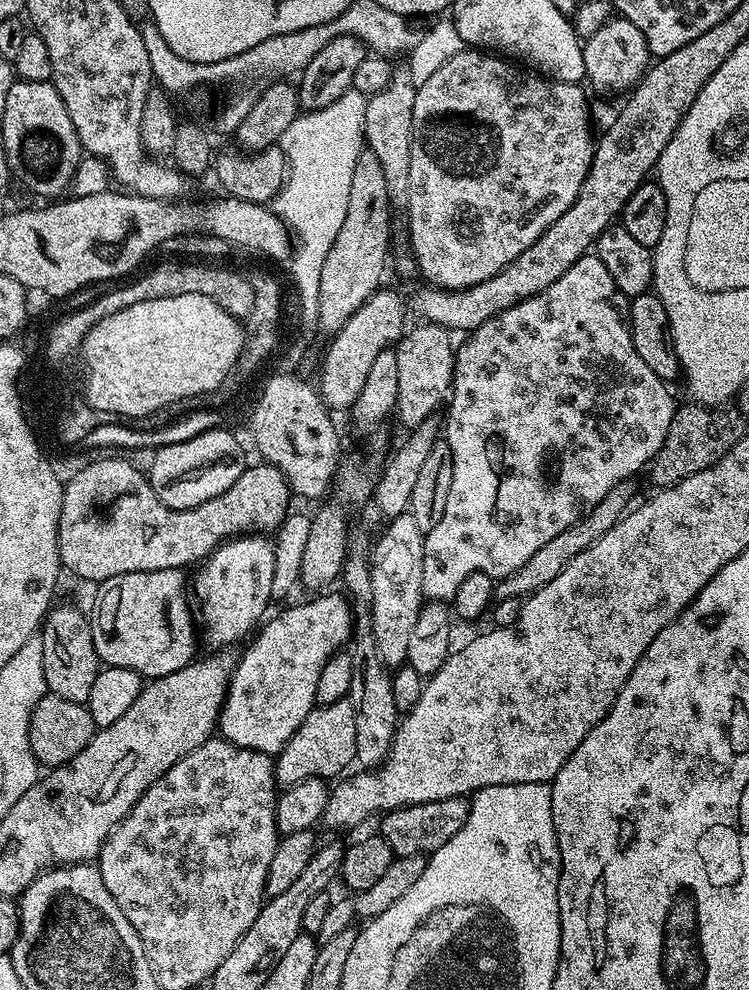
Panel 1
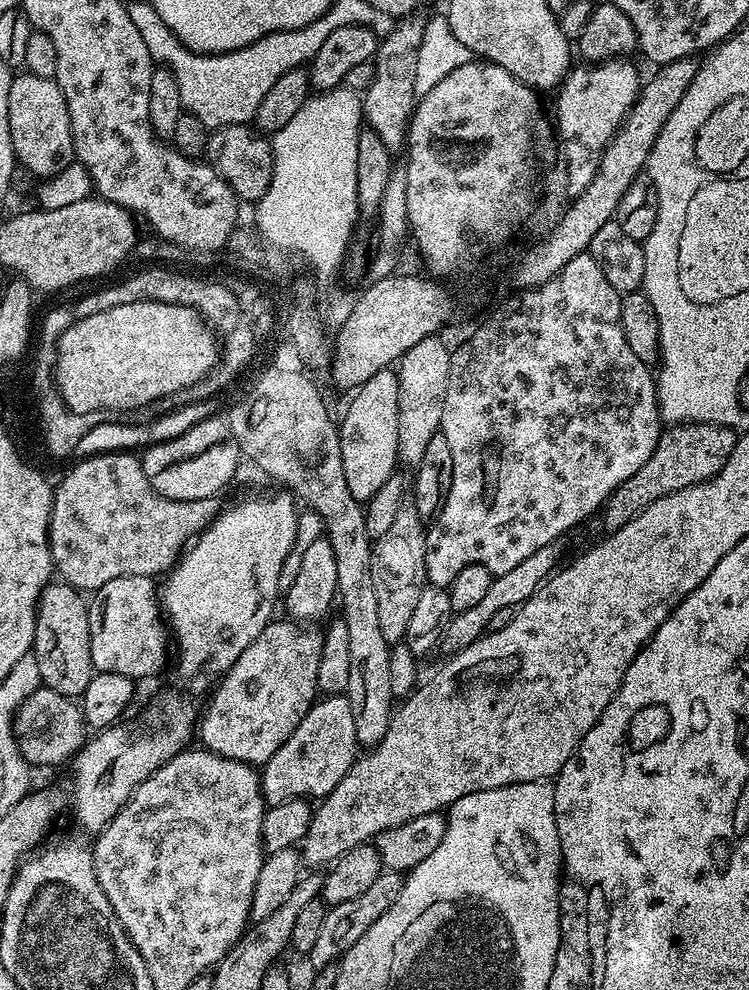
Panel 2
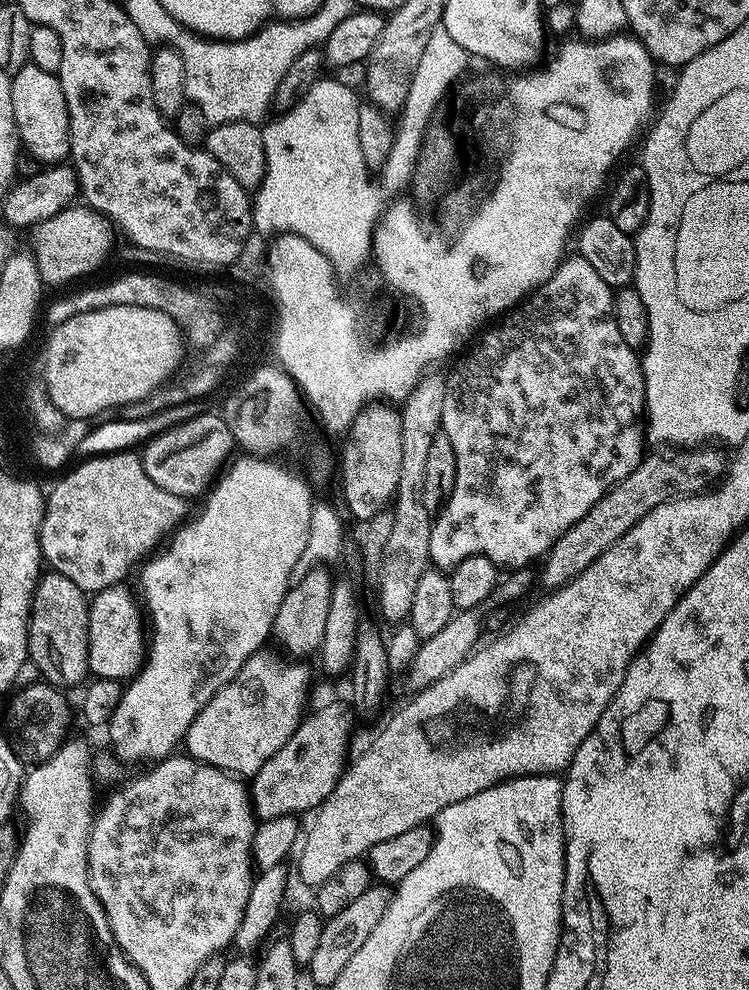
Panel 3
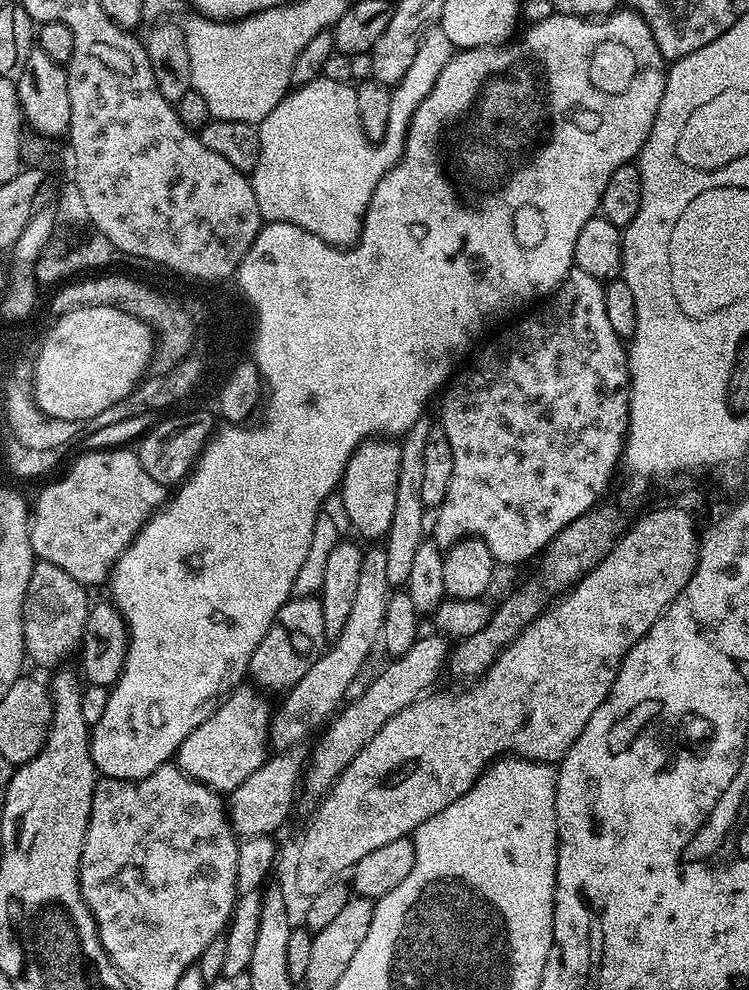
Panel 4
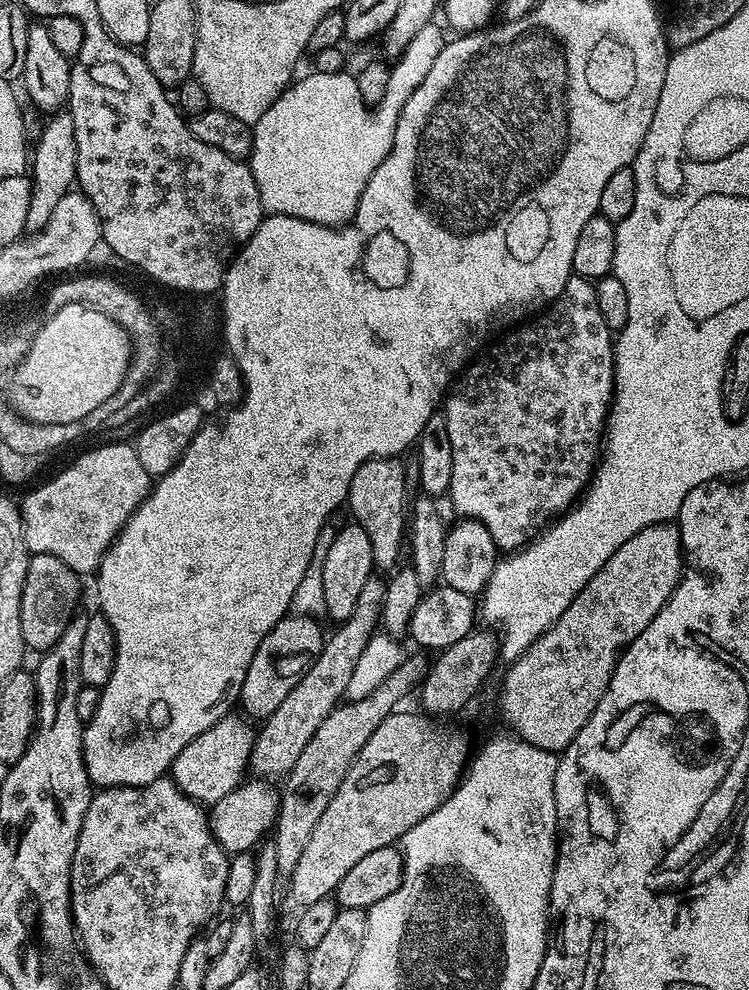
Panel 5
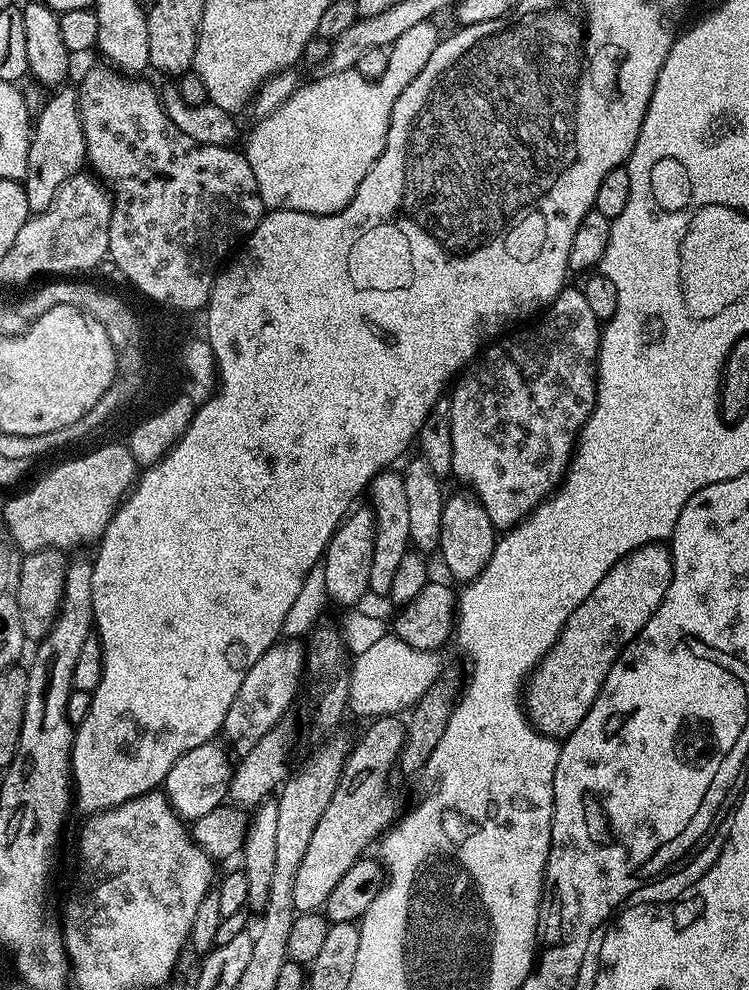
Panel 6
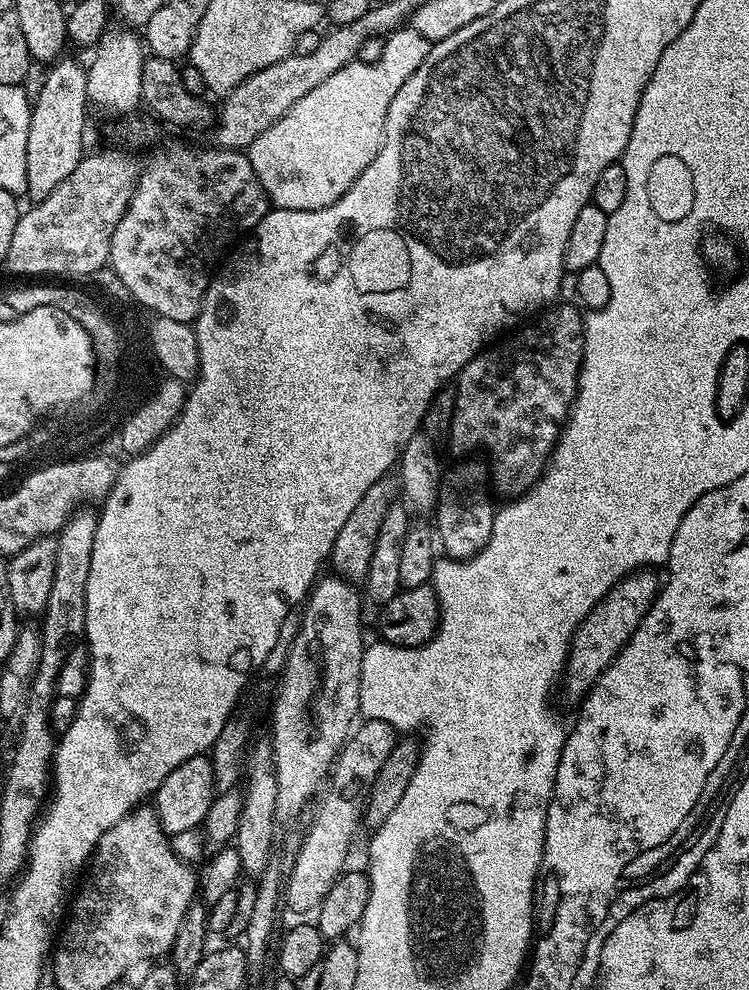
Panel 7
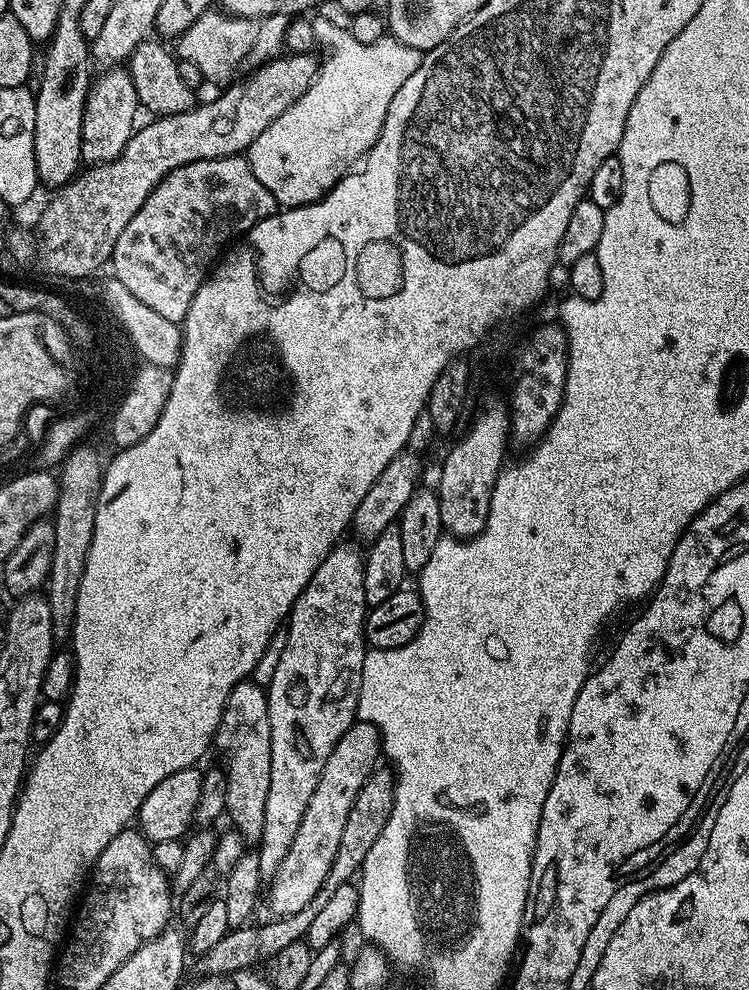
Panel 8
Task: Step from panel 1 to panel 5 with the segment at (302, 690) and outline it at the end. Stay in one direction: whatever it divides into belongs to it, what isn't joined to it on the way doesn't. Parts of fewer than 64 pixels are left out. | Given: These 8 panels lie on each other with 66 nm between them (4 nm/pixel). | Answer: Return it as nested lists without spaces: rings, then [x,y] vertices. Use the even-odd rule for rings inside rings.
[[[229,714],[222,717],[217,724],[210,726],[210,730],[198,734],[198,738],[194,738],[194,742],[190,742],[190,746],[186,746],[178,758],[174,758],[170,779],[189,800],[211,806],[218,802],[218,798],[226,798],[226,794],[230,794],[245,779],[254,728],[247,719],[237,716]]]

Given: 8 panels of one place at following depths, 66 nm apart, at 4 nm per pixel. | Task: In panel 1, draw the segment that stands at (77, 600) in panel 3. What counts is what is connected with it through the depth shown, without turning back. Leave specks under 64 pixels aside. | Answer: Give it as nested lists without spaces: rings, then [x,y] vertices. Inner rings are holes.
[[[60,604],[48,609],[39,633],[42,642],[42,670],[46,686],[51,695],[66,698],[70,702],[87,704],[90,690],[94,687],[94,678],[98,678],[102,667],[98,654],[94,650],[92,621],[84,616],[72,604]]]

